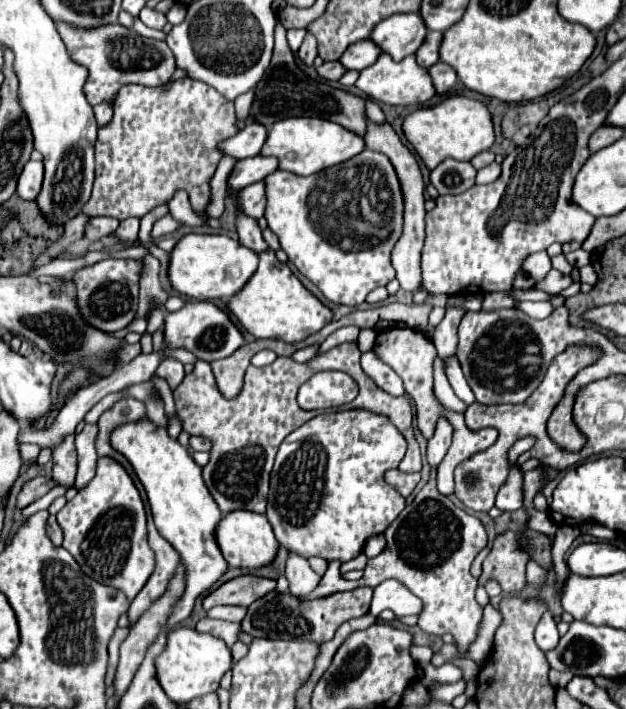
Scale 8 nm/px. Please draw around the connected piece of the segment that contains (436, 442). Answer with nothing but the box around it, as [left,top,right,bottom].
[426,419,452,467]

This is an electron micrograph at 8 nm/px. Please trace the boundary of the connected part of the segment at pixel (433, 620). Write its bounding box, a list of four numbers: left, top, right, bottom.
[304,469,488,653]

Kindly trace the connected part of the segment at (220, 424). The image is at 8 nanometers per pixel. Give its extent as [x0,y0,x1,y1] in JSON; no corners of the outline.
[174,343,422,513]

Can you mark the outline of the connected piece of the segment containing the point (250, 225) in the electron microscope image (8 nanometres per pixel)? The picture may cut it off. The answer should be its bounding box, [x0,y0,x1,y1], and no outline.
[236,211,268,253]

